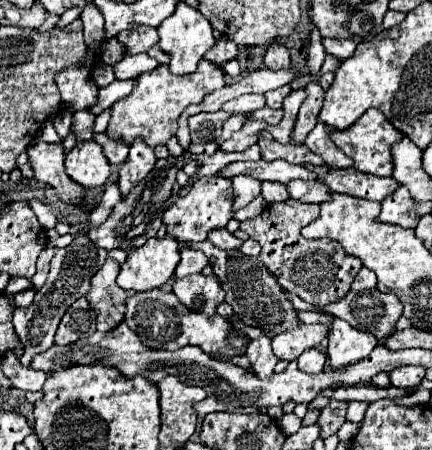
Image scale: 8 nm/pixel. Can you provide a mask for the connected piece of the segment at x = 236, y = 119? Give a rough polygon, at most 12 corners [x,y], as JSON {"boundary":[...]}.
{"boundary":[[233,114],[223,124],[223,134],[215,140],[223,144],[243,126],[245,114]]}

